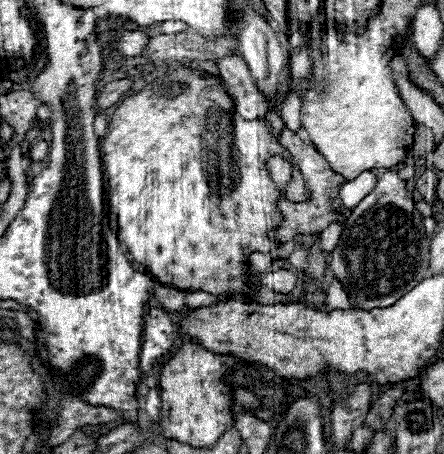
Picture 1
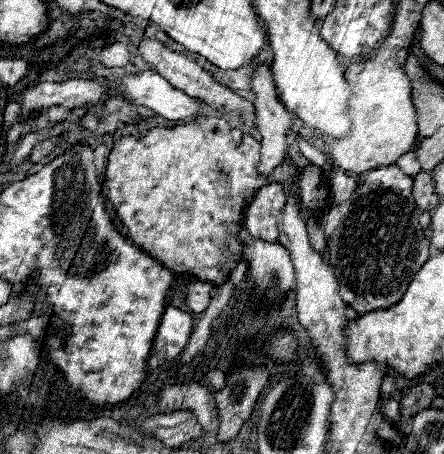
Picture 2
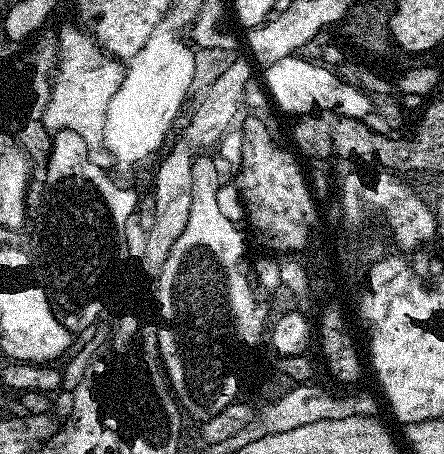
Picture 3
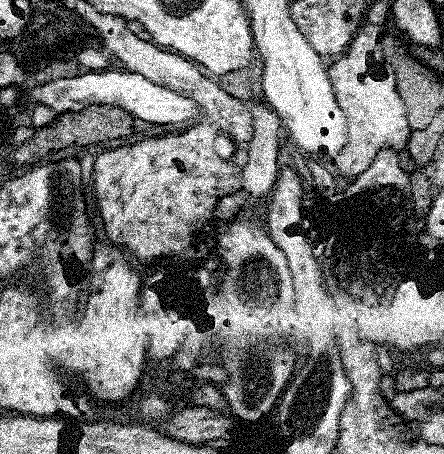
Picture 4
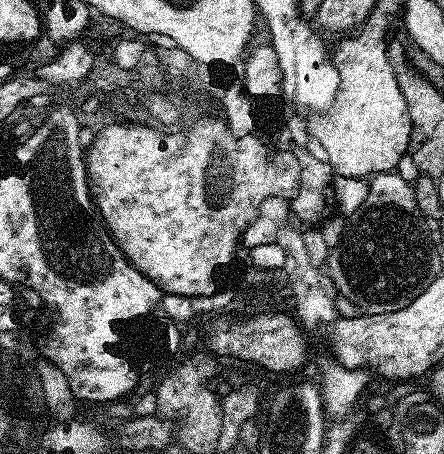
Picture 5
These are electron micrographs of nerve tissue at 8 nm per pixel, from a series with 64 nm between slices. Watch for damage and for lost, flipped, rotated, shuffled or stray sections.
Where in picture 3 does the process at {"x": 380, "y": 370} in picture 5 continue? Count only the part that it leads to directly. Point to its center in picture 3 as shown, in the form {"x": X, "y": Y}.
{"x": 9, "y": 299}

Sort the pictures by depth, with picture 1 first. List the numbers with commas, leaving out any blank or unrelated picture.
1, 5, 2, 4, 3

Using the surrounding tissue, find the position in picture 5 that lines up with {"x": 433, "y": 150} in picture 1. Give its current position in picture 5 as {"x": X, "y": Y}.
{"x": 427, "y": 153}

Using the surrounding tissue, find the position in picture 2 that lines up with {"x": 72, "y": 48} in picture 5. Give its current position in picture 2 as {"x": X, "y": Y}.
{"x": 77, "y": 45}

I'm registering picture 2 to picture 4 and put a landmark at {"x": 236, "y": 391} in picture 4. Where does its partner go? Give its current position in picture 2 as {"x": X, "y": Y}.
{"x": 220, "y": 393}

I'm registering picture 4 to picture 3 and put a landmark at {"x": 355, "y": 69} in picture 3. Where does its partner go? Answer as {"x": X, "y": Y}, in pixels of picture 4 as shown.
{"x": 61, "y": 63}

